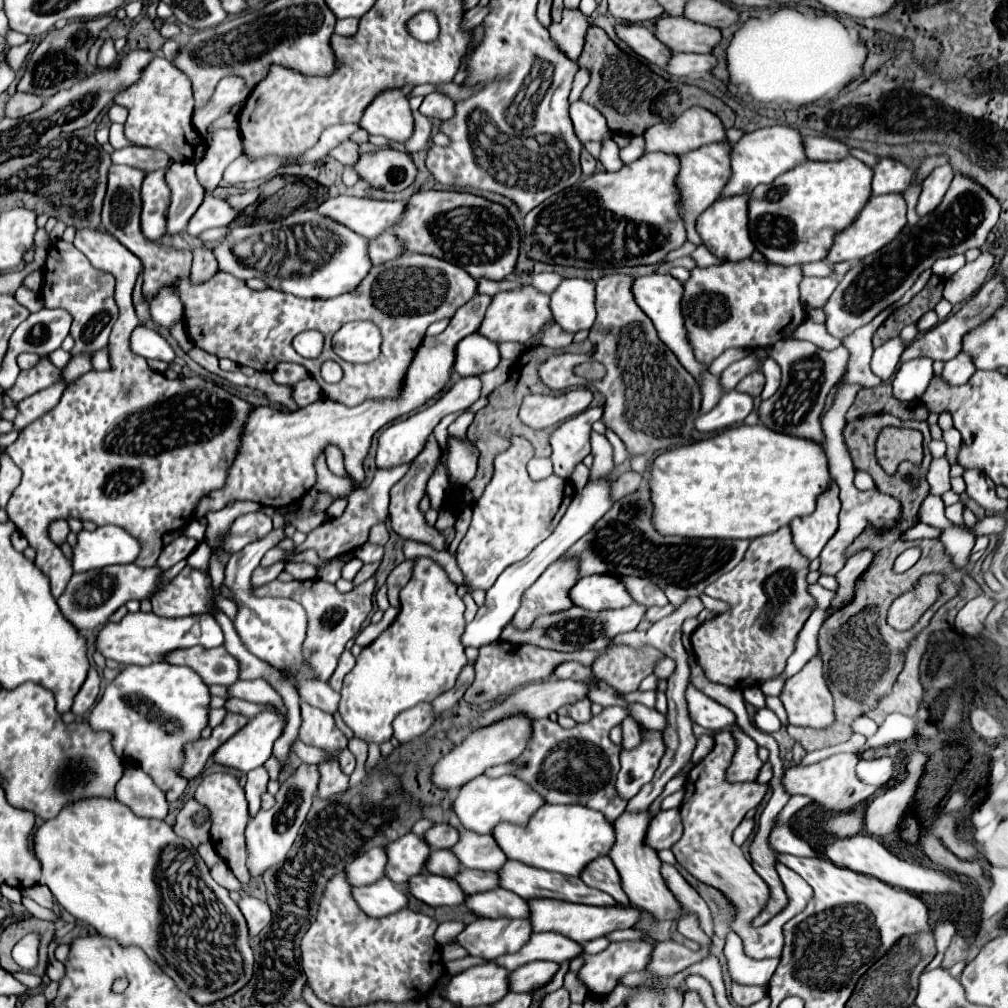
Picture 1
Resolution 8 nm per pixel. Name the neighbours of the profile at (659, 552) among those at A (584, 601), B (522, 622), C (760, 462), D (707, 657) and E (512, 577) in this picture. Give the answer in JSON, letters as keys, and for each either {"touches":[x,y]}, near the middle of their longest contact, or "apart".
{"A":{"touches":[600,574]},"B":{"touches":[576,562]},"C":{"touches":[679,536]},"D":{"touches":[730,569]},"E":{"touches":[589,530]}}

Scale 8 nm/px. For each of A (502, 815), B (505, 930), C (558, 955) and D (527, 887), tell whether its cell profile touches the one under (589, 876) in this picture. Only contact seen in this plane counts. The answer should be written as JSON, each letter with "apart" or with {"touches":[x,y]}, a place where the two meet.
{"A":"apart","B":"apart","C":"apart","D":{"touches":[598,889]}}

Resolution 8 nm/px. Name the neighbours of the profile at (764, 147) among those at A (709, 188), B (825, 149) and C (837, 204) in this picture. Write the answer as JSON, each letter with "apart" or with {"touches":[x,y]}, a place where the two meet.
{"A":{"touches":[729,169]},"B":{"touches":[802,148]},"C":{"touches":[775,179]}}

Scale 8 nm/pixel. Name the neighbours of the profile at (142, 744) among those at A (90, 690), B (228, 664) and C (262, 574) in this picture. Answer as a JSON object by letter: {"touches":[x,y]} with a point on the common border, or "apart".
{"A":{"touches":[91,708]},"B":{"touches":[190,668]},"C":"apart"}

